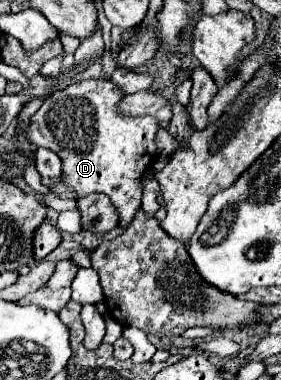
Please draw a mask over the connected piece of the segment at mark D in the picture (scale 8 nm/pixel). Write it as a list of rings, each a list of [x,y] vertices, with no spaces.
[[[84,79],[78,83],[68,85],[62,91],[52,93],[48,99],[44,99],[42,107],[30,117],[30,121],[22,127],[16,123],[16,131],[22,131],[36,147],[48,147],[58,153],[62,159],[62,169],[64,169],[64,183],[52,185],[52,191],[56,191],[58,197],[62,199],[76,199],[84,197],[88,193],[106,193],[116,209],[120,211],[120,225],[126,227],[136,209],[140,207],[140,197],[142,189],[138,185],[138,177],[152,165],[156,153],[154,137],[158,131],[158,123],[152,121],[152,117],[136,117],[136,119],[124,119],[122,115],[116,115],[116,103],[124,93],[116,89],[112,81],[106,79]]]

